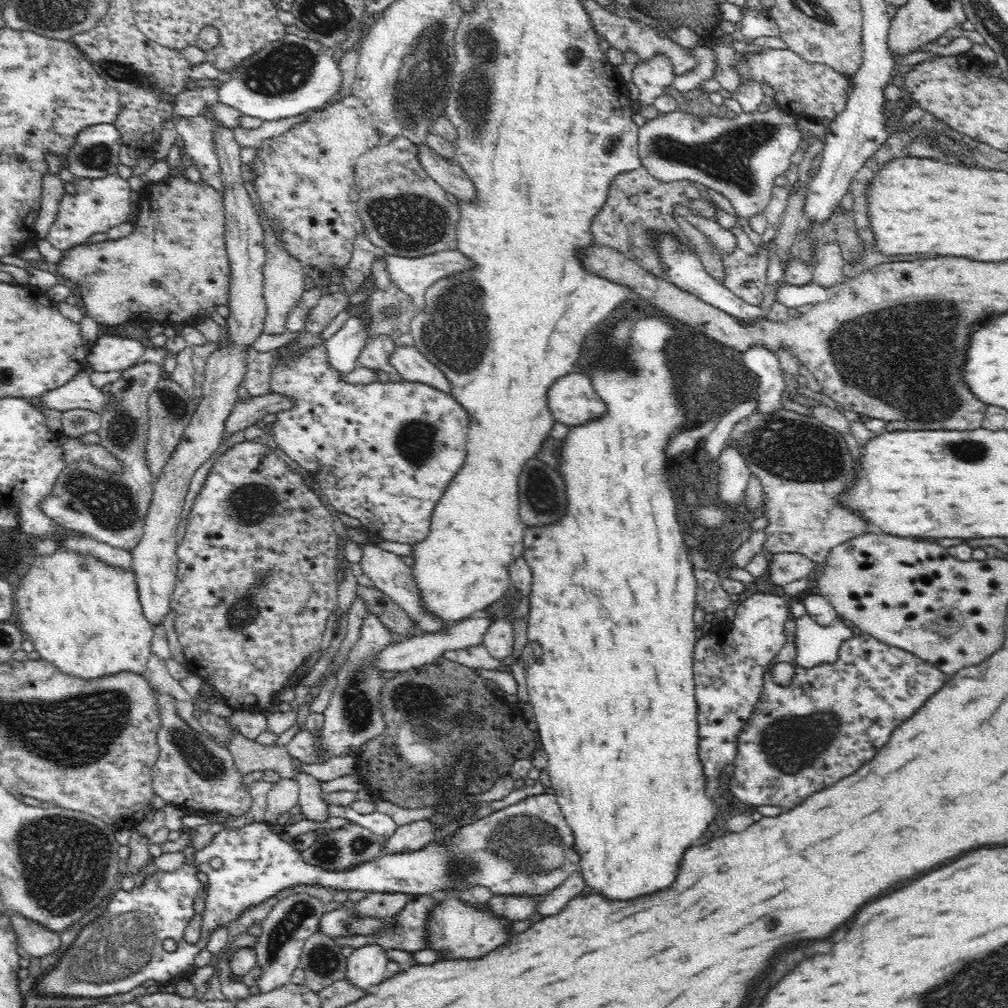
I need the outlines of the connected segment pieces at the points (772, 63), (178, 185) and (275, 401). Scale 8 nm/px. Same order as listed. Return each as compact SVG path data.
M765 48L750 50L742 54L736 64L736 72L743 83L764 83L774 92L773 105L781 110L797 112L799 110L812 117L835 119L844 108L845 97L849 89L849 80L842 73L826 64L806 62L790 49Z
M172 174L166 182L158 182L146 188L146 192L142 194L140 202L138 202L138 216L134 220L134 232L140 234L132 234L116 240L100 241L99 238L88 241L84 244L77 244L63 252L61 260L57 263L57 272L70 280L72 286L78 288L80 294L79 304L84 314L95 320L97 323L106 325L119 325L126 322L134 316L142 316L142 314L150 314L154 321L170 324L195 324L203 319L209 312L214 312L214 307L220 304L227 305L229 303L229 282L230 282L230 267L229 258L225 245L225 227L226 219L224 219L225 210L221 201L221 195L214 187L211 187L204 182L192 182L188 178L184 178L182 174Z
M271 391L266 395L251 396L248 400L238 401L231 410L230 418L226 420L226 437L254 426L258 420L267 414L288 410L292 399L282 393Z

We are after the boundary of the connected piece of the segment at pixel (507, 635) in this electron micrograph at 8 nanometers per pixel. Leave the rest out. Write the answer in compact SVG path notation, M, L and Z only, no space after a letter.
M510 617L494 619L488 625L482 644L492 658L503 662L511 661L511 650L514 646L514 633Z

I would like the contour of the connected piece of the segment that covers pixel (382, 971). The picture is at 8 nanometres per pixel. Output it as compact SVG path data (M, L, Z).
M378 943L351 948L346 958L348 982L368 993L372 986L382 982L390 973L387 970L388 960L385 950Z

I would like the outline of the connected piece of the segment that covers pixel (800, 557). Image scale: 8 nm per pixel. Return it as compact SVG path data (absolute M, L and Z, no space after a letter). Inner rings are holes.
M780 552L771 554L769 560L769 577L778 590L794 580L805 578L810 580L810 572L818 569L818 564L809 560L804 554L796 552Z

